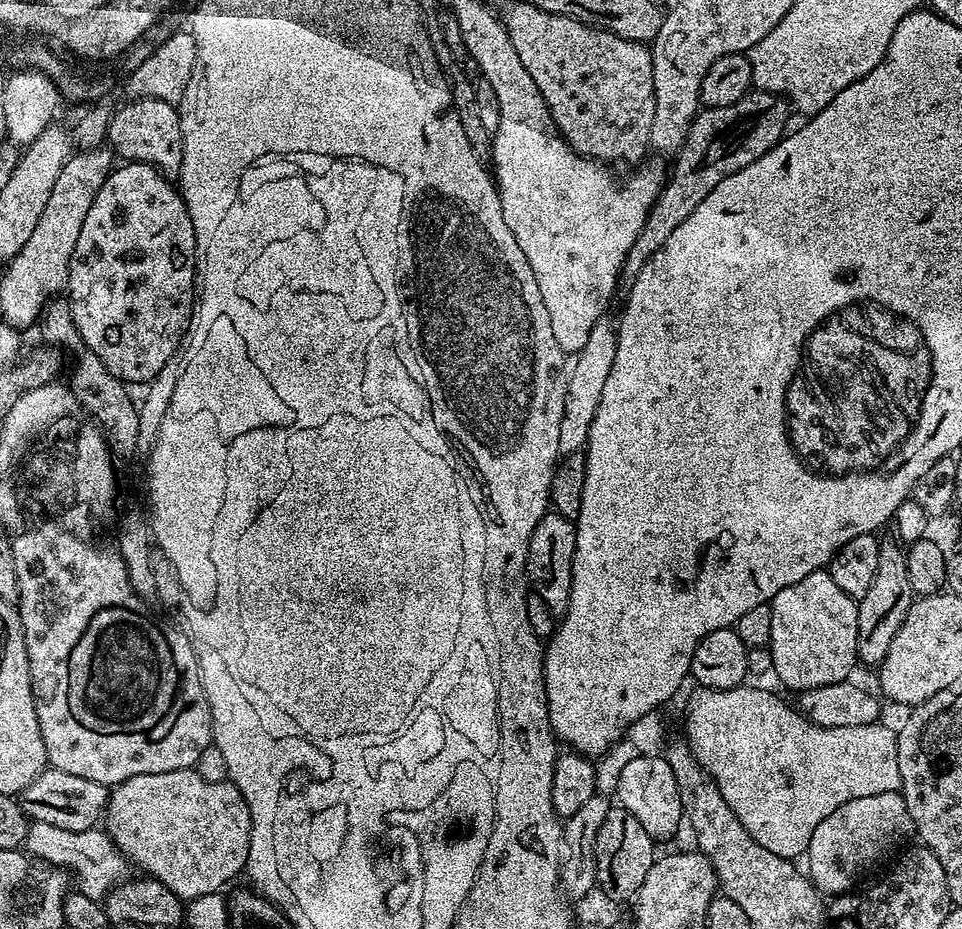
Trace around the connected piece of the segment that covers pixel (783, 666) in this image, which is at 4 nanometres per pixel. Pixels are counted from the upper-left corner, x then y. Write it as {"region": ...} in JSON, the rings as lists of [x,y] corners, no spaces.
{"region":[[[827,570],[806,574],[802,582],[778,590],[770,603],[768,647],[772,650],[772,672],[786,687],[801,694],[811,688],[842,683],[852,676],[852,667],[858,664],[857,601],[834,583]]]}

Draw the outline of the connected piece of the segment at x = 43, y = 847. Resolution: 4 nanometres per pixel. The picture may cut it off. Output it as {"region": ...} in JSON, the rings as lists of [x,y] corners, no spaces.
{"region":[[[32,820],[28,826],[28,833],[24,839],[23,847],[29,856],[36,860],[44,860],[55,868],[63,870],[76,879],[75,887],[86,898],[94,898],[103,901],[107,897],[108,889],[117,882],[125,879],[127,868],[130,868],[129,861],[114,846],[107,831],[99,827],[87,828],[86,830],[62,830],[62,826],[50,826],[50,822]]]}

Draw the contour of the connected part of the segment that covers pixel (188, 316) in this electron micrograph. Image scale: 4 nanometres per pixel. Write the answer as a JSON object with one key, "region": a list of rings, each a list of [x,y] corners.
{"region":[[[121,163],[113,167],[106,178],[102,190],[94,198],[94,206],[90,206],[90,214],[86,214],[86,222],[82,222],[82,230],[78,233],[78,243],[74,245],[74,254],[70,258],[66,299],[70,306],[70,314],[74,318],[74,326],[78,326],[78,334],[84,344],[119,380],[129,386],[140,384],[143,380],[152,380],[172,360],[172,355],[180,348],[184,340],[184,331],[189,331],[194,320],[194,297],[196,296],[196,239],[194,238],[194,222],[190,222],[190,214],[186,210],[186,202],[180,196],[180,189],[169,177],[162,175],[157,168],[149,164]]]}

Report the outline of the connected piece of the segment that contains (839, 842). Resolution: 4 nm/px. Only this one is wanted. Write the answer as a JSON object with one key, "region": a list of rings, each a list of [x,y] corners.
{"region":[[[899,792],[854,798],[838,806],[830,818],[818,822],[818,830],[814,830],[806,853],[806,875],[821,894],[834,897],[851,893],[863,872],[870,871],[887,852],[895,853],[913,832],[910,810],[906,810],[906,802]]]}

